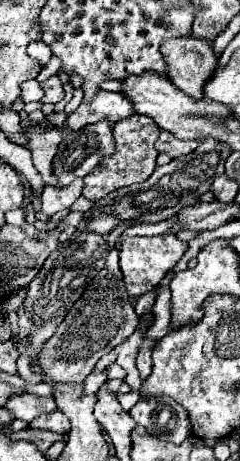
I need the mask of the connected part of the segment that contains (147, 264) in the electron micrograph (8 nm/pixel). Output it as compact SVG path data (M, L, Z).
M174 233L162 235L162 237L128 237L120 245L120 267L124 273L124 283L130 297L140 297L146 291L152 291L158 287L158 283L164 279L164 275L180 261L180 257L186 253L188 245L180 241Z

